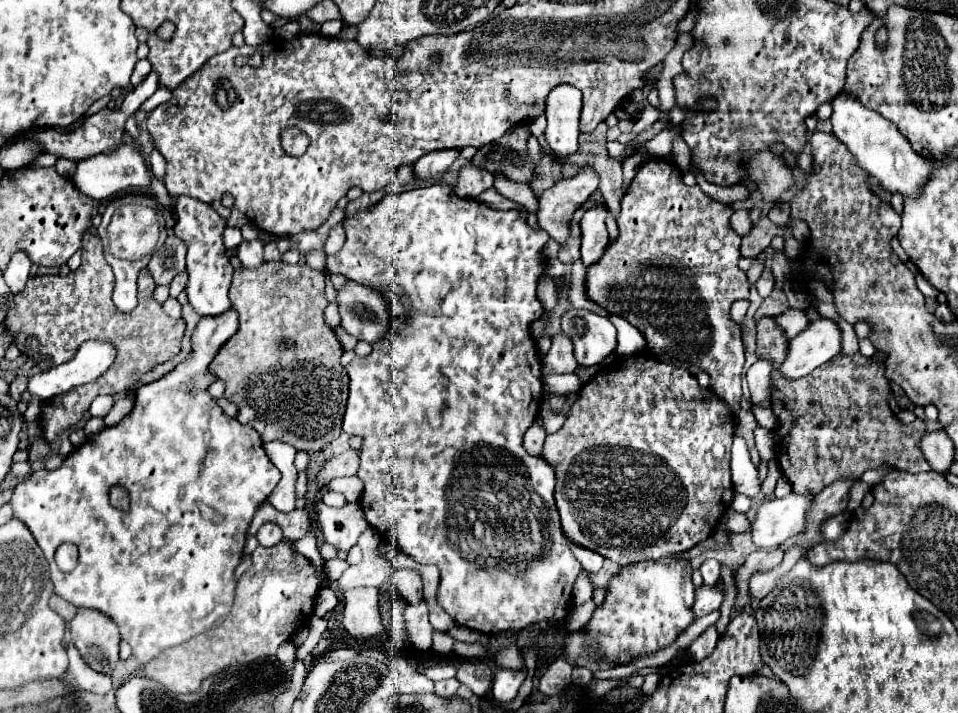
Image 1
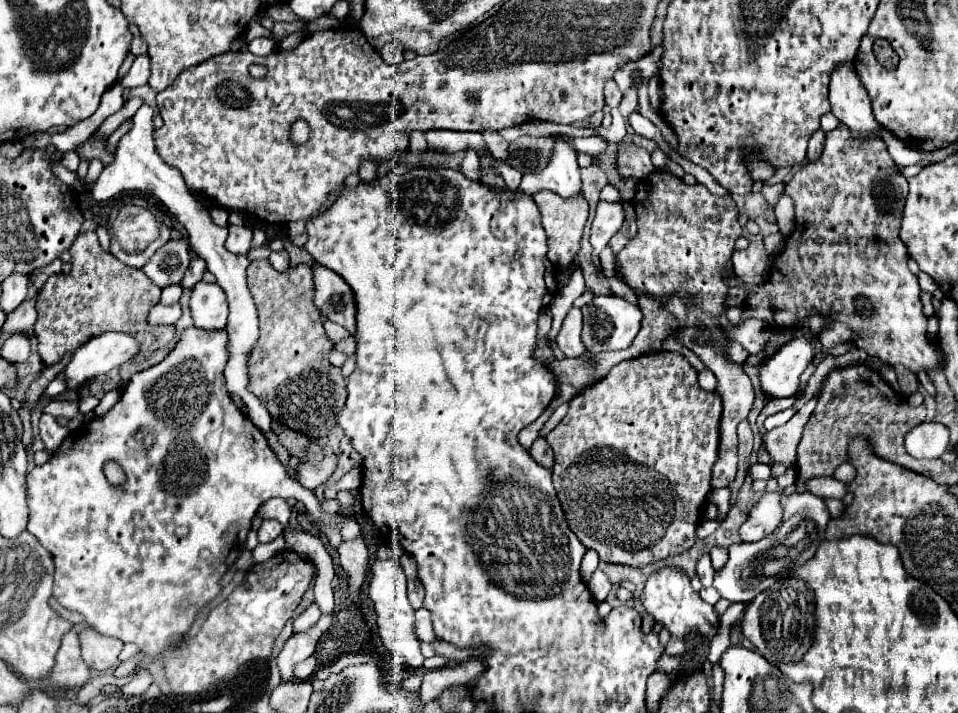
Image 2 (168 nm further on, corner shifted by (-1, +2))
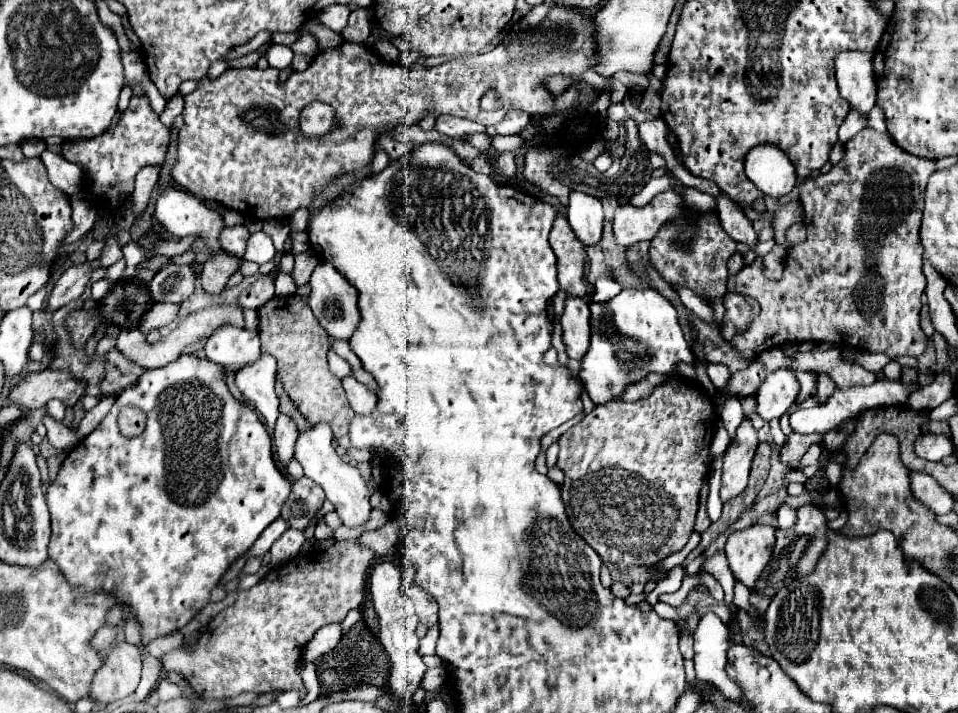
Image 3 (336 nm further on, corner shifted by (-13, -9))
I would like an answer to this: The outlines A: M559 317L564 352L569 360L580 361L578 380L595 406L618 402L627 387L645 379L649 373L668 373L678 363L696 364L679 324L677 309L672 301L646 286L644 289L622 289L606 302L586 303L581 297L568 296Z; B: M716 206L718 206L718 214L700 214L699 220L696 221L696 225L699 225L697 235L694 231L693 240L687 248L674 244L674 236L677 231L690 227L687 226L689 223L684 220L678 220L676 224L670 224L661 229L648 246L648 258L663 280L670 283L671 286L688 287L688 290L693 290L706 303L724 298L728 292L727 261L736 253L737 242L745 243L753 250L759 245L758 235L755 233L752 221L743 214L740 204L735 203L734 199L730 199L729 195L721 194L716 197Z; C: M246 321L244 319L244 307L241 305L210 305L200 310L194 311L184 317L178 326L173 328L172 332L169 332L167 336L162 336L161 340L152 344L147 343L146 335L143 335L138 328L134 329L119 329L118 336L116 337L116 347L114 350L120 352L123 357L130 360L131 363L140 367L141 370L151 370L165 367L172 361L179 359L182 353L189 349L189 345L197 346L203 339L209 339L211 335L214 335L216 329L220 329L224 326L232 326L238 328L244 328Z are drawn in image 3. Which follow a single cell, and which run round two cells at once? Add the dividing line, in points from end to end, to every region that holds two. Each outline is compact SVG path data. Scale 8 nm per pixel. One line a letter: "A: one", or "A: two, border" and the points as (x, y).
A: two, border (589, 304), (589, 341), (588, 347), (580, 360)
B: two, border (718, 214), (720, 226), (736, 242)
C: one

